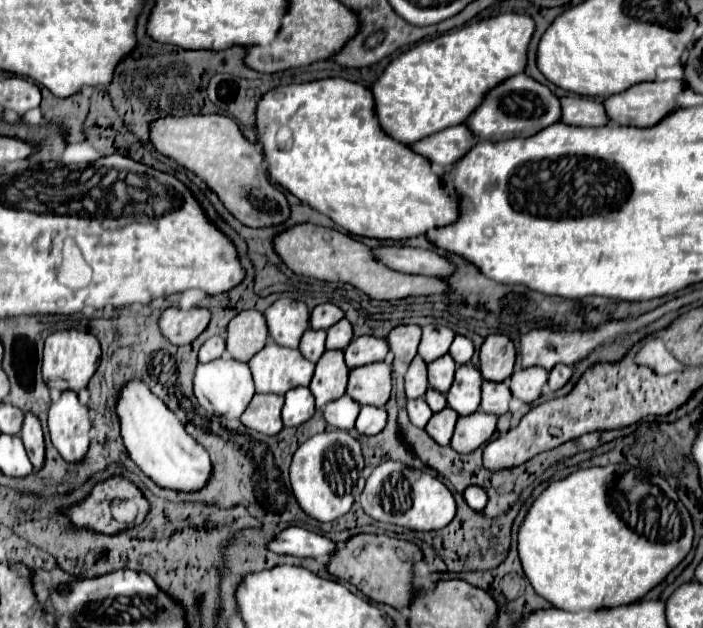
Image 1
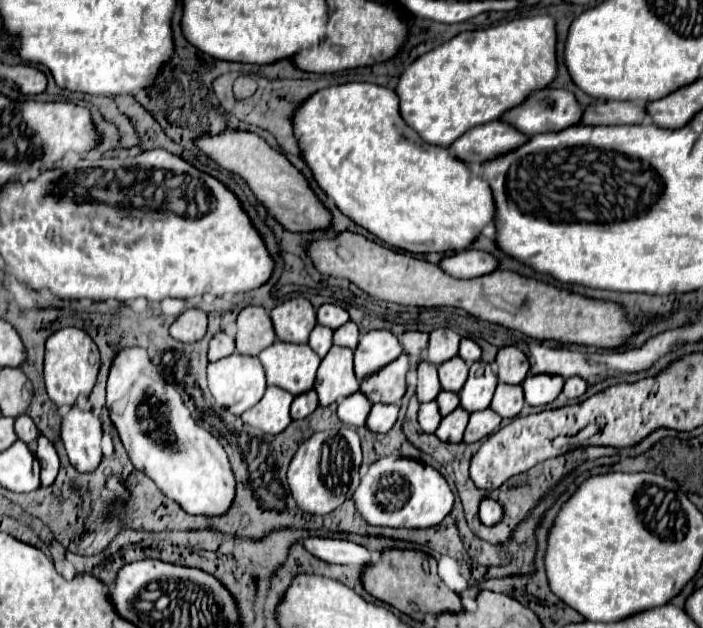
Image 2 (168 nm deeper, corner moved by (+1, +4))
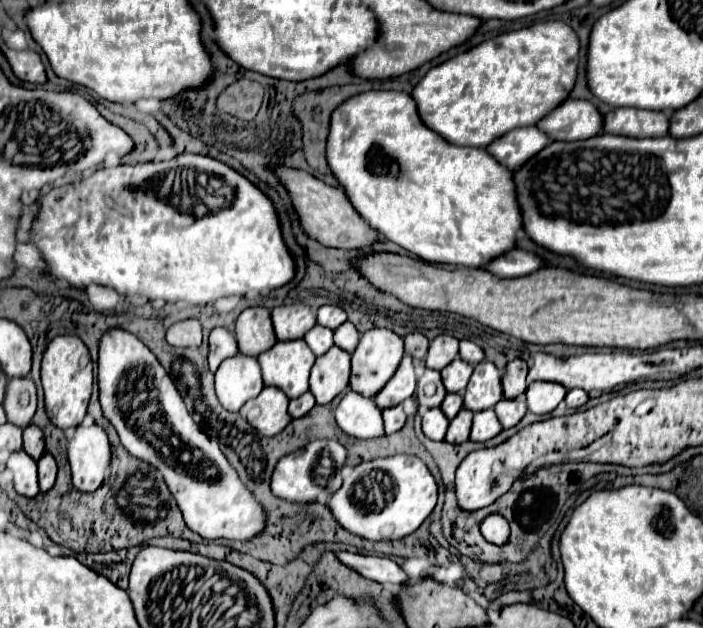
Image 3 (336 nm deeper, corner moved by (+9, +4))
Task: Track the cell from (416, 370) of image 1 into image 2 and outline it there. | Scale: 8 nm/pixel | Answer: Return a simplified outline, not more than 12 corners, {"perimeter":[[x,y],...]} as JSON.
{"perimeter":[[418,365],[416,397],[434,401],[440,391],[436,365]]}

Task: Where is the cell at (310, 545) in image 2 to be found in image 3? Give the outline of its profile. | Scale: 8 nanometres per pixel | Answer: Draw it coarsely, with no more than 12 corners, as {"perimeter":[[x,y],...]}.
{"perimeter":[[342,551],[338,559],[378,583],[406,585],[408,575],[388,557]]}

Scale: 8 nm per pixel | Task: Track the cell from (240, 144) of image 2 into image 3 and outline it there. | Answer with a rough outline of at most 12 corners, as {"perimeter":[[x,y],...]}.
{"perimeter":[[276,169],[304,231],[328,247],[380,239],[348,195],[308,171]]}

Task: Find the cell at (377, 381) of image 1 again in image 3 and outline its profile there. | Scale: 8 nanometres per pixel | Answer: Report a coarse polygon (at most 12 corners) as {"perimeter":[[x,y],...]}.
{"perimeter":[[404,355],[388,385],[374,397],[380,409],[412,397],[416,375],[412,357]]}

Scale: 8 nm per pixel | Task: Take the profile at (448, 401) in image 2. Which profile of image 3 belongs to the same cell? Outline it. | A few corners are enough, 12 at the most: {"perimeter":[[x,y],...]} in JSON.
{"perimeter":[[450,393],[444,403],[442,411],[448,419],[456,417],[462,409],[464,401],[462,395]]}

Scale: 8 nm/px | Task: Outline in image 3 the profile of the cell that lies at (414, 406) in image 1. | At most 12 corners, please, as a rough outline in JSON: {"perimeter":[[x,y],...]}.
{"perimeter":[[440,409],[422,415],[422,429],[432,441],[442,441],[448,417]]}

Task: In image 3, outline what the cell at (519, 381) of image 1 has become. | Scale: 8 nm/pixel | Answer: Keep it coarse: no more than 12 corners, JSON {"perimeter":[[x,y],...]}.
{"perimeter":[[536,381],[526,391],[528,409],[552,413],[564,397],[560,383]]}

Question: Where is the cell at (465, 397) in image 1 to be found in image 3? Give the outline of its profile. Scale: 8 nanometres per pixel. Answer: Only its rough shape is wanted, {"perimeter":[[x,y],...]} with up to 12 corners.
{"perimeter":[[490,361],[474,367],[464,407],[484,411],[504,397],[502,373]]}

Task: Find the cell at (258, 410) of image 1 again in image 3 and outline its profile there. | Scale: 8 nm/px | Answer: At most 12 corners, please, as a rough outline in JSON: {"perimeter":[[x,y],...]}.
{"perimeter":[[276,387],[240,409],[262,435],[278,435],[290,421],[288,397]]}

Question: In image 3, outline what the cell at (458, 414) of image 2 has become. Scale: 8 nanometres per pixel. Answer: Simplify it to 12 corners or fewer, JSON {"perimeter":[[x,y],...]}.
{"perimeter":[[462,409],[450,421],[446,441],[470,439],[470,409]]}

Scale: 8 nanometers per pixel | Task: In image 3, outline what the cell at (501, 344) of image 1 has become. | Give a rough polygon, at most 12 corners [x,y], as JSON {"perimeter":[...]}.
{"perimeter":[[522,359],[508,363],[502,381],[506,399],[528,389],[528,367]]}

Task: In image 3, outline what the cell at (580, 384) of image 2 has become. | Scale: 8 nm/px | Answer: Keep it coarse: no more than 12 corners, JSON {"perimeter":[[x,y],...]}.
{"perimeter":[[582,389],[568,391],[564,401],[568,407],[578,409],[590,397]]}

